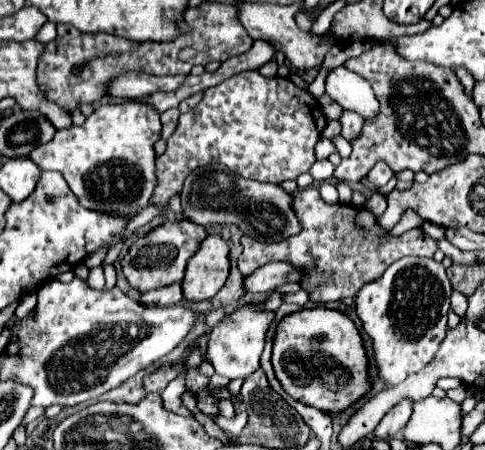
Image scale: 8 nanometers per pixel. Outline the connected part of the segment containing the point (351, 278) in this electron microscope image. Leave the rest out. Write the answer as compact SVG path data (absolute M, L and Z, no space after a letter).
M316 186L302 188L292 196L292 208L300 220L300 234L282 240L278 244L258 242L250 236L242 236L242 254L238 256L238 268L244 276L252 274L256 268L268 262L288 262L294 268L302 270L300 286L308 292L310 300L316 304L344 300L356 296L362 284L376 280L388 264L404 258L404 256L434 256L438 250L436 240L424 234L420 228L408 230L400 236L392 236L390 230L380 228L378 218L366 210L352 204L328 204L320 198Z

